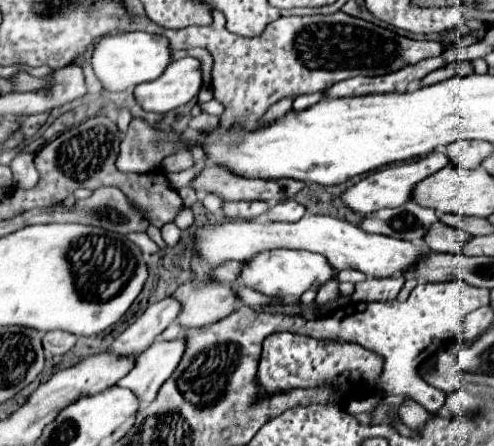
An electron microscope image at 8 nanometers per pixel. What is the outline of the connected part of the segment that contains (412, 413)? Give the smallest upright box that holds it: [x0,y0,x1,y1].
[400,401,432,429]

